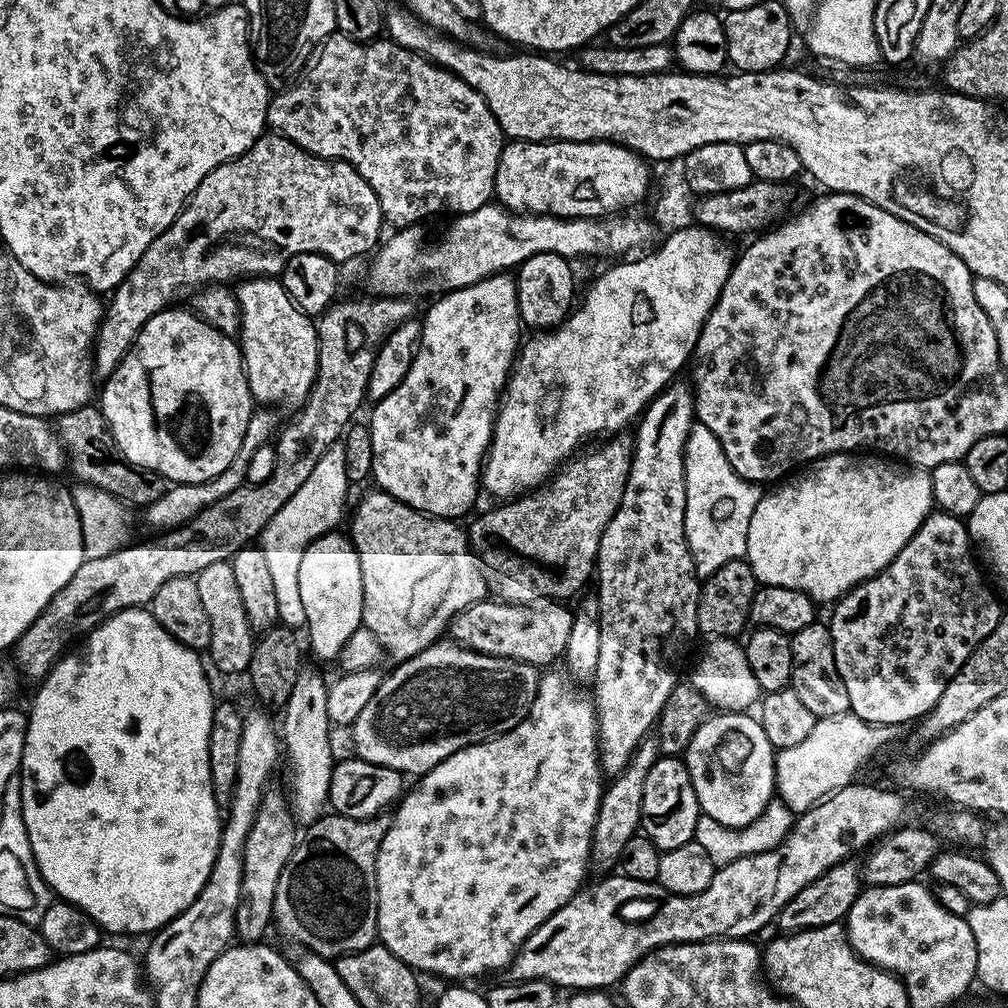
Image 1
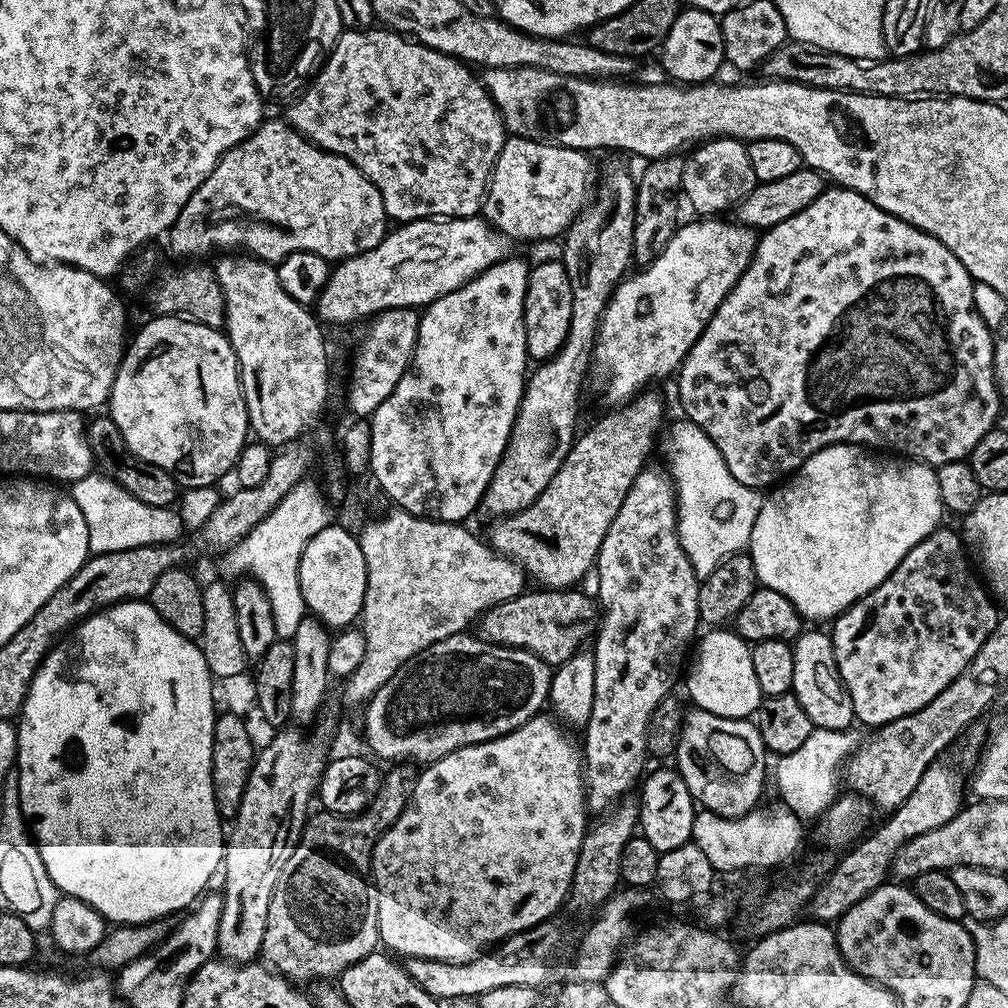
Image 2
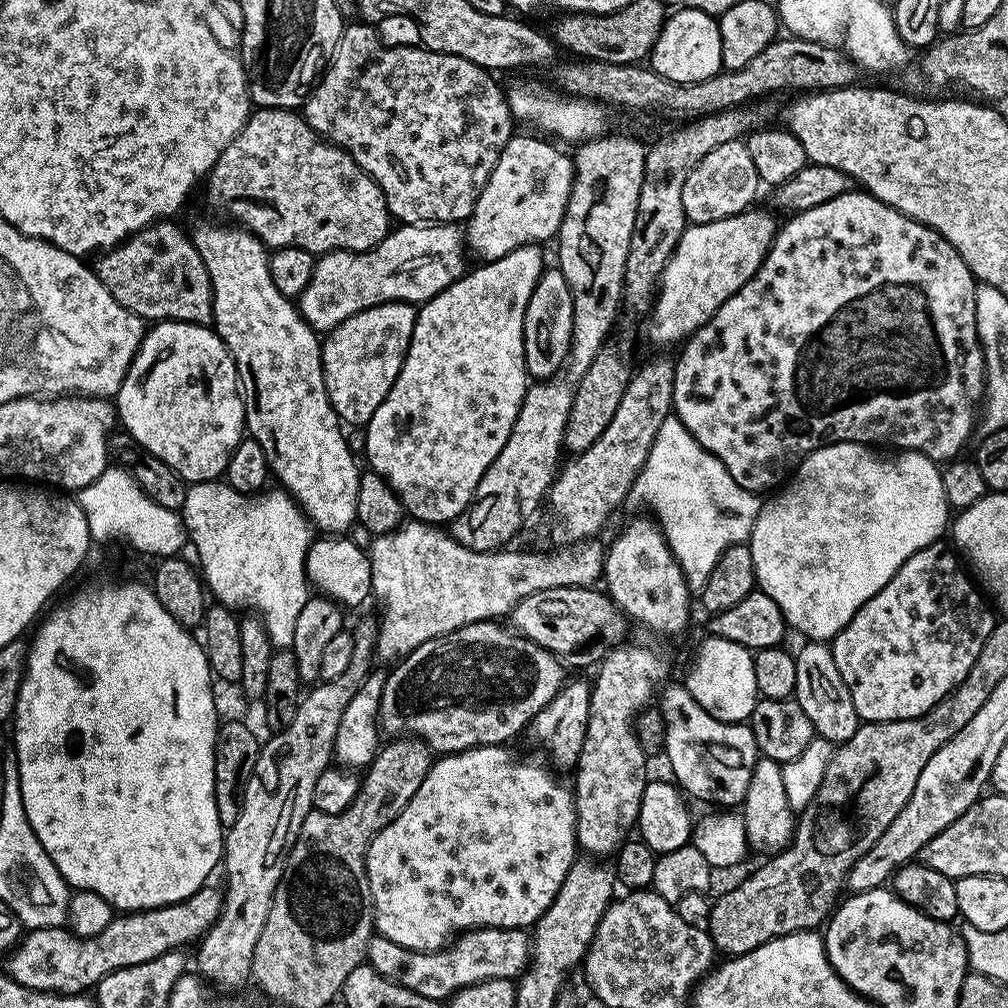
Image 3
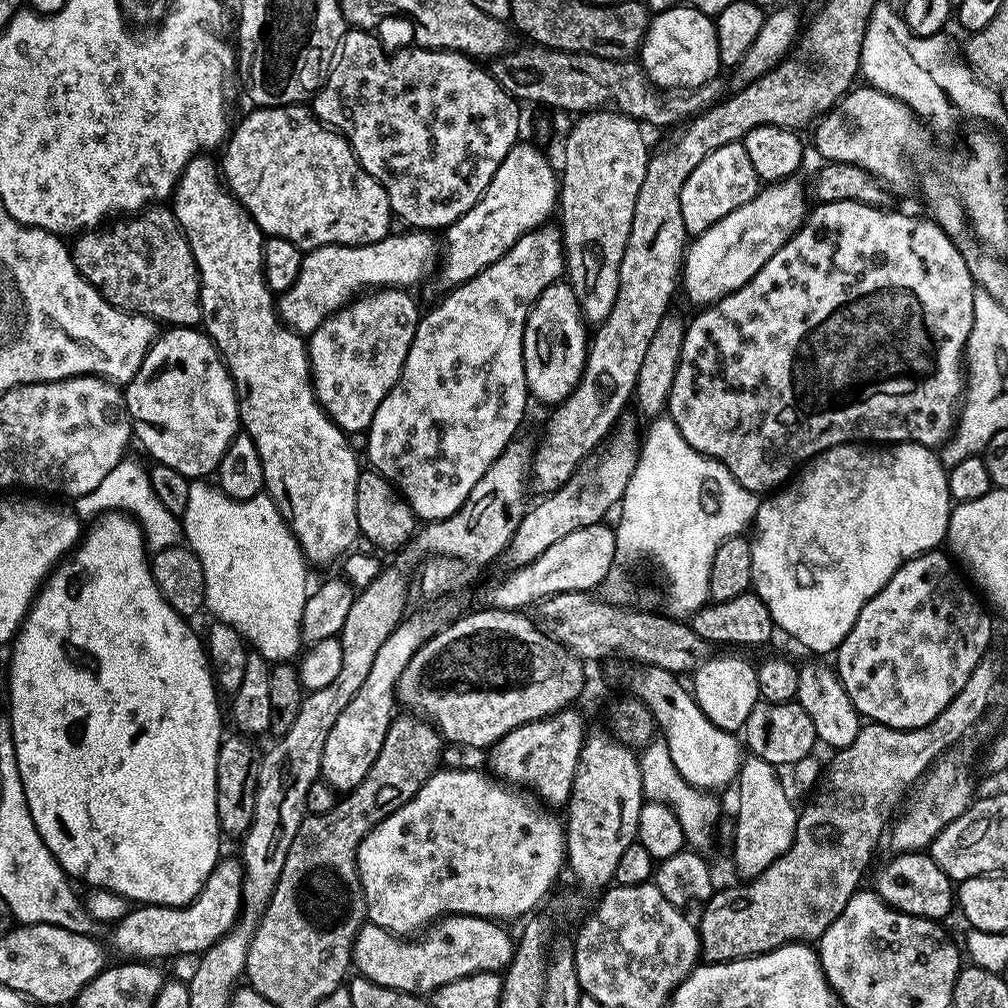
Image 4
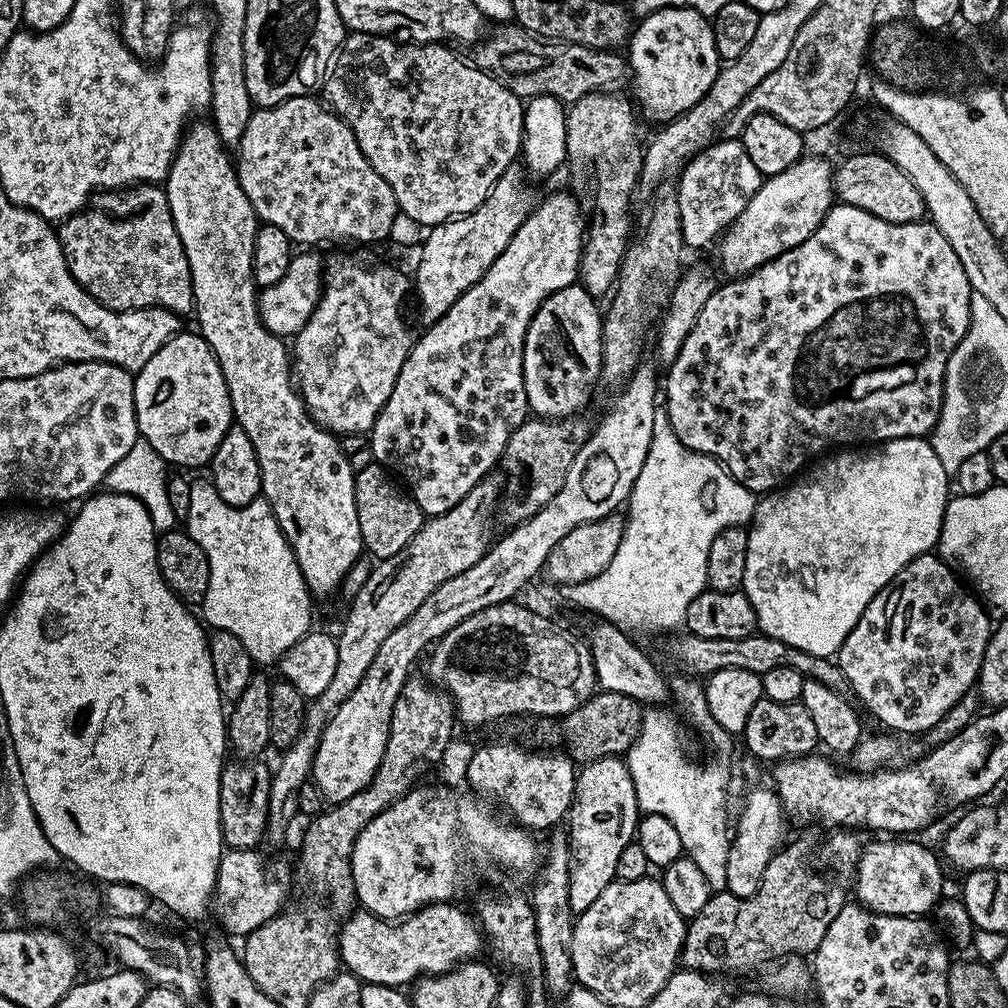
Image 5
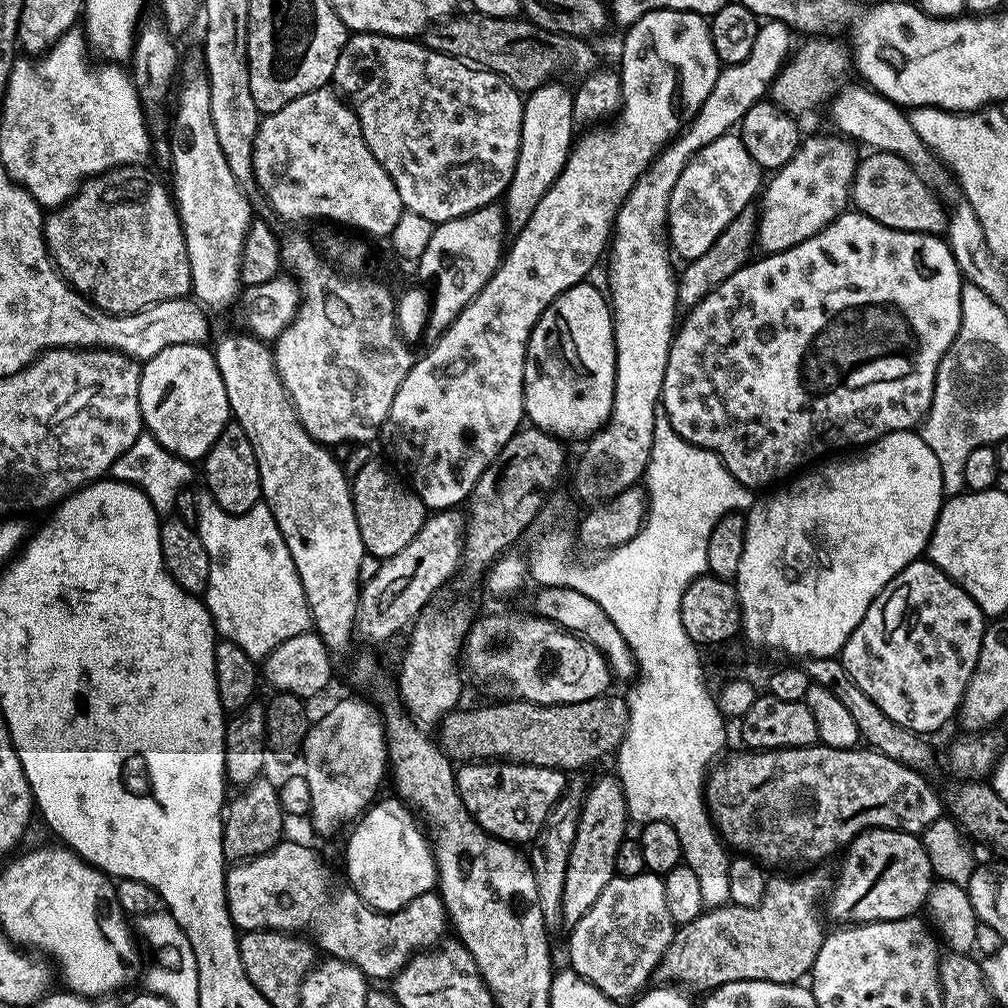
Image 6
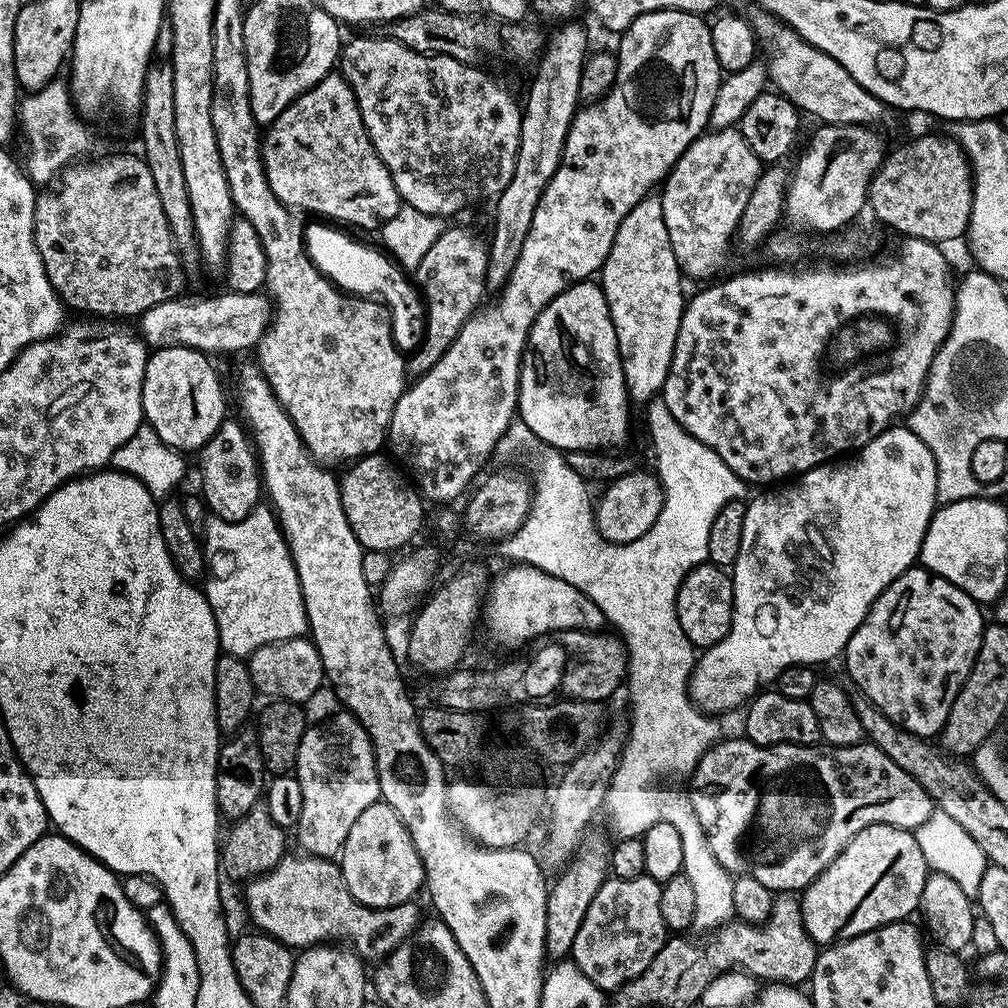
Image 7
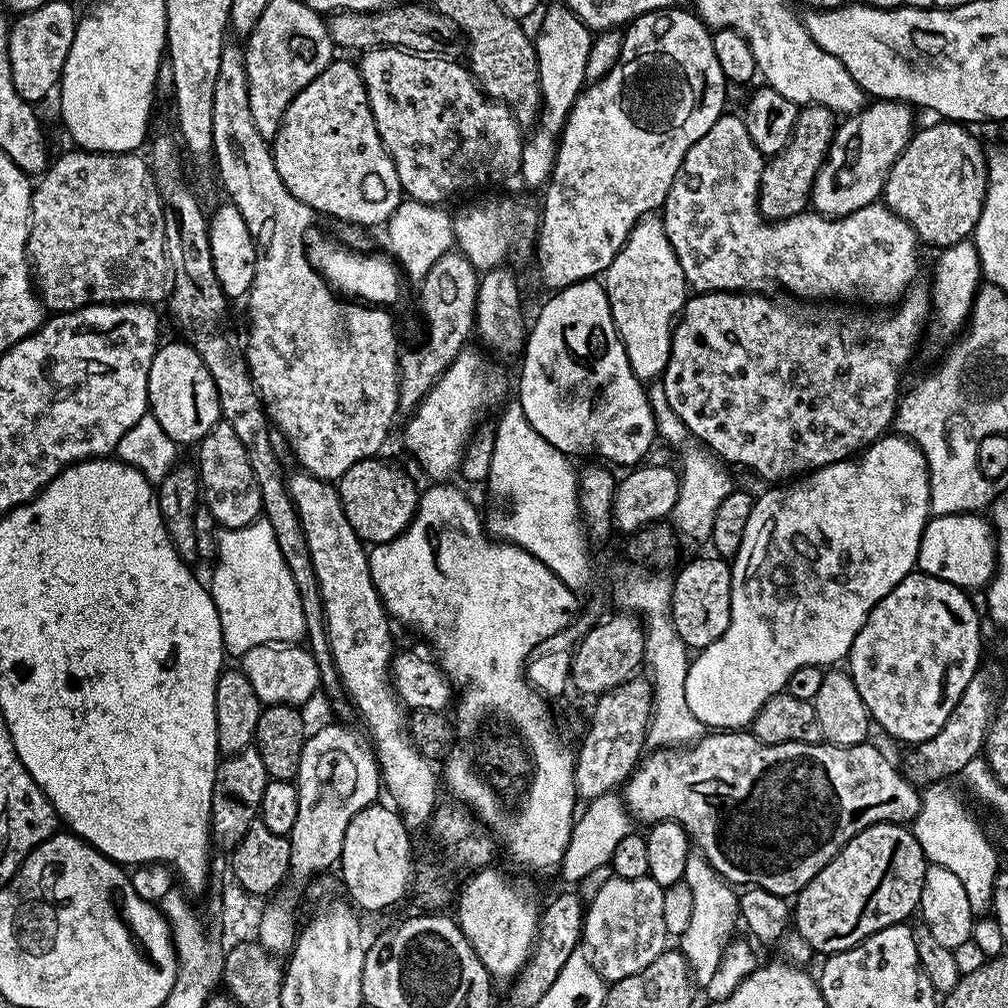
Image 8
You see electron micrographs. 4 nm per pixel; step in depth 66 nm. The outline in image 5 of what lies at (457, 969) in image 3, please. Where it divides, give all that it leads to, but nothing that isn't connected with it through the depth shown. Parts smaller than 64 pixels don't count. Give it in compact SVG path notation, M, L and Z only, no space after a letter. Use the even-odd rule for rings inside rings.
M445 902L442 904L427 904L425 908L419 908L417 912L412 913L411 916L405 916L395 922L391 920L384 920L380 916L374 915L372 912L366 912L363 910L357 910L352 913L352 919L344 923L344 927L340 929L340 962L341 965L352 975L357 976L360 981L365 984L381 984L382 986L390 986L391 988L400 988L405 986L404 984L411 985L413 982L420 979L422 976L437 976L443 972L449 972L451 968L458 968L465 962L472 962L477 959L476 956L480 952L480 947L483 949L486 944L485 937L482 935L482 929L475 919L471 915L468 916L462 909L456 905L456 902Z

